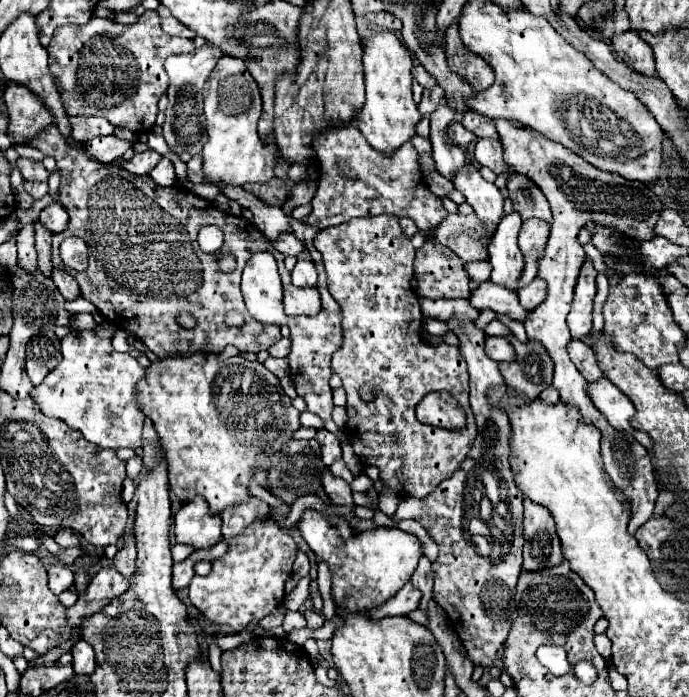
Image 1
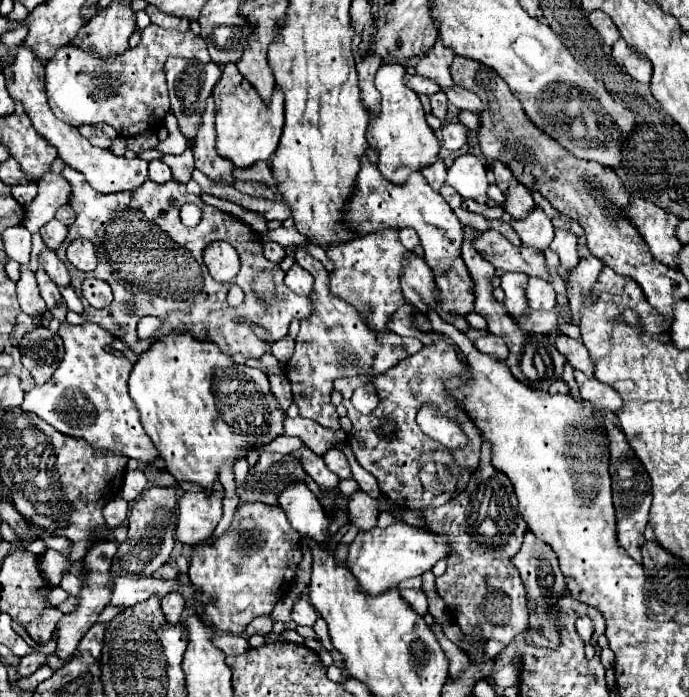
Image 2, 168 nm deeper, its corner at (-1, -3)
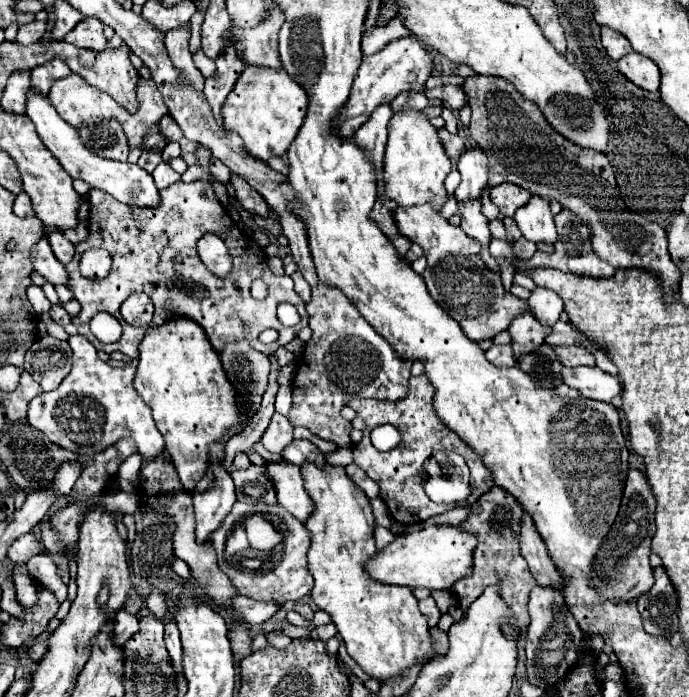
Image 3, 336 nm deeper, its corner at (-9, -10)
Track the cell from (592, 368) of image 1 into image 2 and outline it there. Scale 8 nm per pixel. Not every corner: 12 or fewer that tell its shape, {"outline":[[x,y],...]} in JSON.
{"outline":[[562,335],[558,351],[574,369],[594,375],[592,361],[582,341]]}

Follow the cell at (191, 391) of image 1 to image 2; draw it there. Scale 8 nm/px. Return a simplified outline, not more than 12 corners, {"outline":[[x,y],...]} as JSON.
{"outline":[[188,333],[134,363],[130,397],[176,483],[282,435],[266,373]]}

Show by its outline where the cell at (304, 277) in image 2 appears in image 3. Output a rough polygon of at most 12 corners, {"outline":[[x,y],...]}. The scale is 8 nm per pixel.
{"outline":[[294,272],[294,290],[304,302],[310,302],[310,286],[302,272]]}

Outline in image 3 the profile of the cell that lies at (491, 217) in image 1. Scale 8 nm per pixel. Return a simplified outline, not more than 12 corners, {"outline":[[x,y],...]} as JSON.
{"outline":[[482,148],[466,150],[458,160],[462,174],[458,202],[480,200],[488,182]]}

